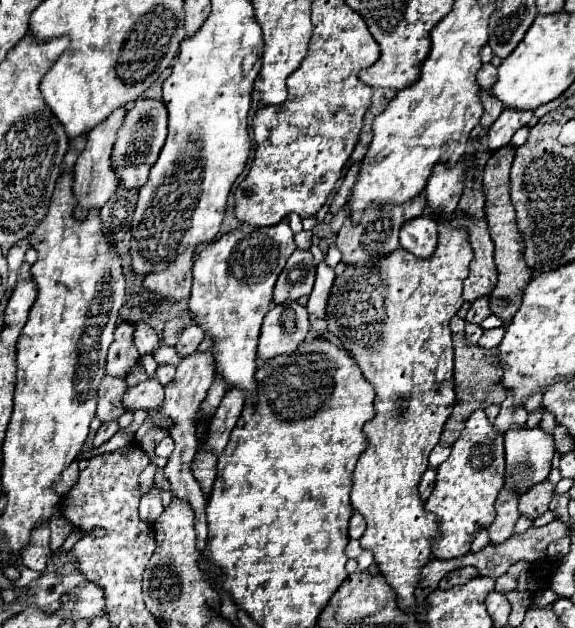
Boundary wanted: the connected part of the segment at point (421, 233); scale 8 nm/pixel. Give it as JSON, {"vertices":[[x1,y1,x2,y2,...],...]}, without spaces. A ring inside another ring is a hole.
{"vertices":[[427,213,407,221,401,227,399,235,401,247,411,251,417,257,429,257,437,247,437,221,433,221]]}

